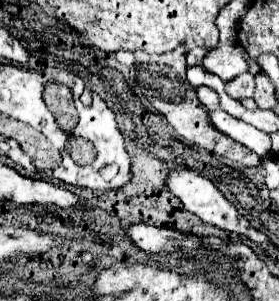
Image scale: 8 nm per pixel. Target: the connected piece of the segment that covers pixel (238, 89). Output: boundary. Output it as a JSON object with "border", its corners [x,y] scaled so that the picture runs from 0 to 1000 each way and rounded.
{"border":[[[871,243],[849,262],[828,262],[821,276],[806,276],[806,302],[849,336],[871,322],[907,322],[907,296],[914,296],[914,269],[900,243]]]}

